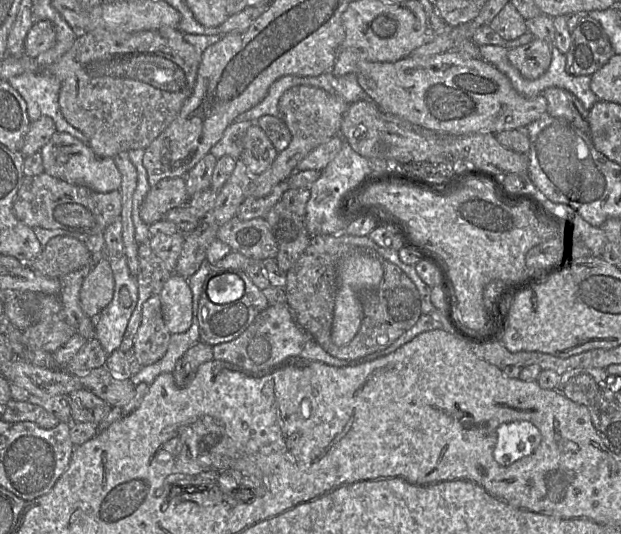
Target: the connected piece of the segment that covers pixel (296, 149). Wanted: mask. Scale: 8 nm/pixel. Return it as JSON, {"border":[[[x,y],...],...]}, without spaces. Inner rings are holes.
{"border":[[[297,85],[283,93],[279,99],[279,116],[287,125],[292,138],[290,144],[278,155],[272,165],[259,175],[252,176],[247,196],[267,196],[286,181],[295,171],[297,164],[315,147],[340,134],[343,116],[348,108],[344,99],[323,89]]]}

